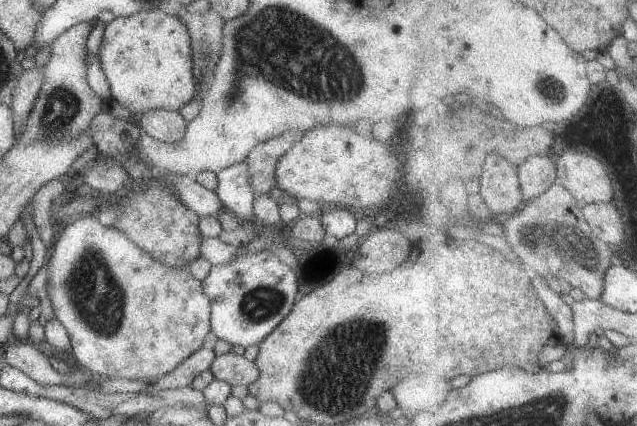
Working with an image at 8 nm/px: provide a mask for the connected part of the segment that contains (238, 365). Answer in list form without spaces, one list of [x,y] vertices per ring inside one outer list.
[[[233,351],[214,357],[210,363],[210,372],[215,380],[224,381],[230,386],[247,386],[258,376],[255,364]]]

